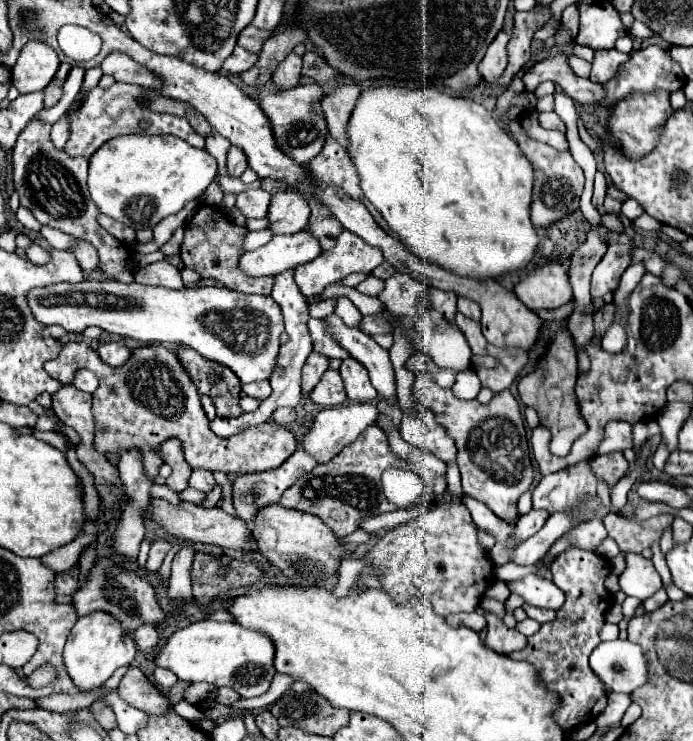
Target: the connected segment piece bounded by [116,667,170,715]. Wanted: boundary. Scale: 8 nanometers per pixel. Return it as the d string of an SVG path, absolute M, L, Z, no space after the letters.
M128 667L116 691L128 705L146 713L162 715L170 707L168 699L146 679L146 675L138 667Z

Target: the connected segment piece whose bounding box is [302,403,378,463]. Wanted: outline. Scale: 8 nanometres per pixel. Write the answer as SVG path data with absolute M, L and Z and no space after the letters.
M348 403L338 405L330 409L322 409L308 433L302 439L302 447L318 459L318 463L328 463L332 457L336 457L348 443L352 443L368 425L372 425L378 417L378 409L372 403Z

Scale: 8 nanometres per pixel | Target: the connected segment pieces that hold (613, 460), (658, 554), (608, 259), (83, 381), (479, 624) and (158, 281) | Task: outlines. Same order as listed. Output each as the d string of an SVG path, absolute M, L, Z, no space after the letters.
M610 453L610 455L600 455L592 461L592 471L596 477L602 477L608 485L618 481L620 477L626 475L628 471L628 461L624 459L622 453Z
M654 543L650 549L652 549L652 563L654 563L656 571L660 573L664 585L668 585L668 587L674 585L674 581L672 581L672 577L670 577L670 571L668 571L668 565L666 565L666 559L664 559L664 555L662 555L662 551L660 551L660 543Z
M608 235L608 251L596 265L591 277L590 293L593 299L602 298L608 291L614 292L620 275L630 265L632 241L626 235Z
M78 371L72 385L86 391L86 393L94 393L96 387L98 387L98 379L96 379L96 375L92 371Z
M474 611L474 613L448 615L446 621L448 621L450 625L466 625L466 627L470 627L470 629L474 629L474 631L482 631L482 629L486 627L484 615L482 615L482 613L476 613L476 611Z
M166 259L164 261L156 261L156 263L146 265L144 269L136 271L134 279L136 279L136 283L142 283L142 285L184 289L184 283L180 279L180 271L174 265L170 265Z

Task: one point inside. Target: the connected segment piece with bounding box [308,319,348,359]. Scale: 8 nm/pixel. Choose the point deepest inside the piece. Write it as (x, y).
(323, 344)

